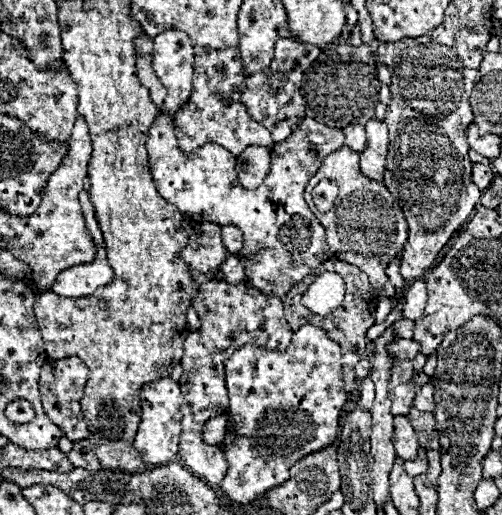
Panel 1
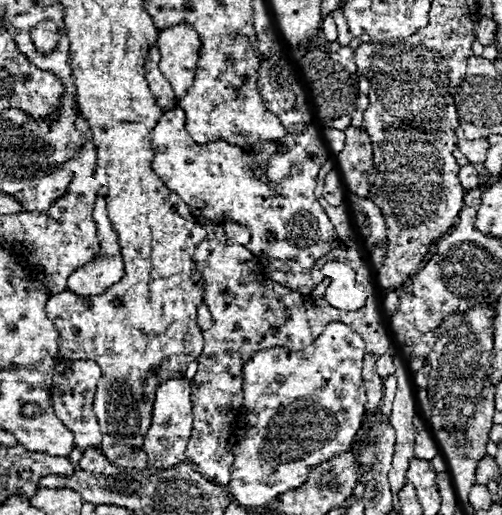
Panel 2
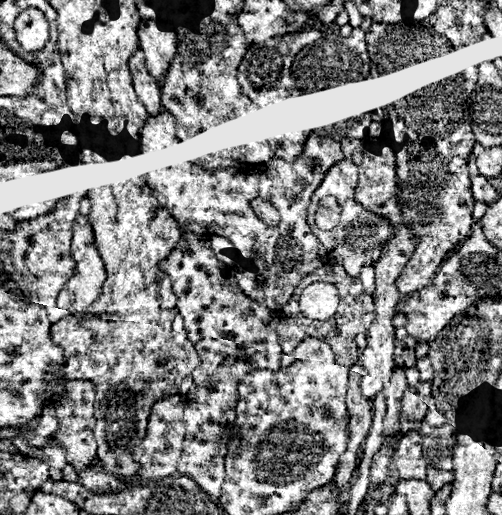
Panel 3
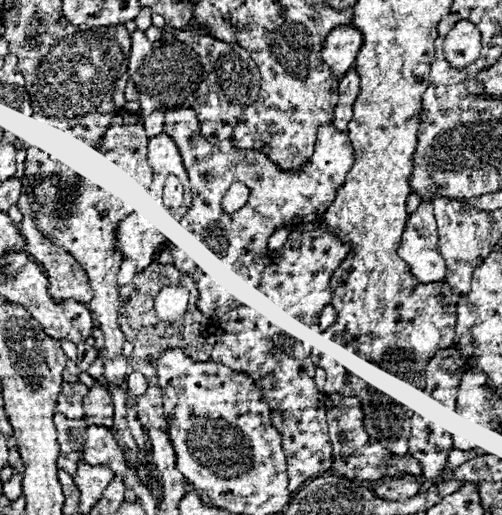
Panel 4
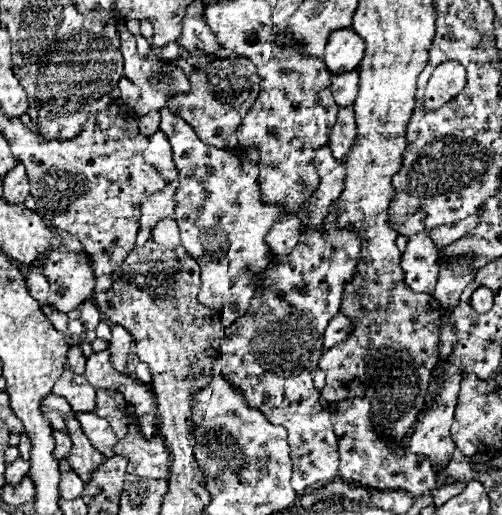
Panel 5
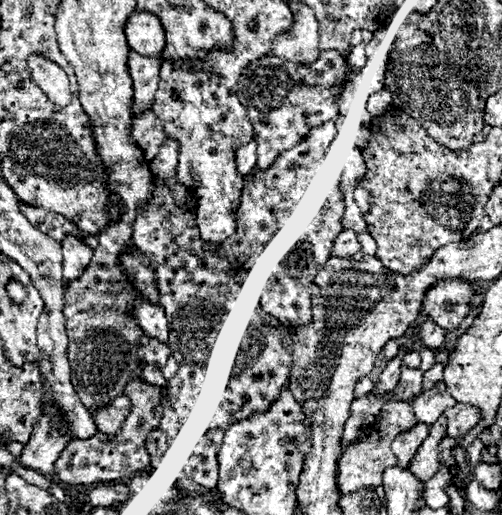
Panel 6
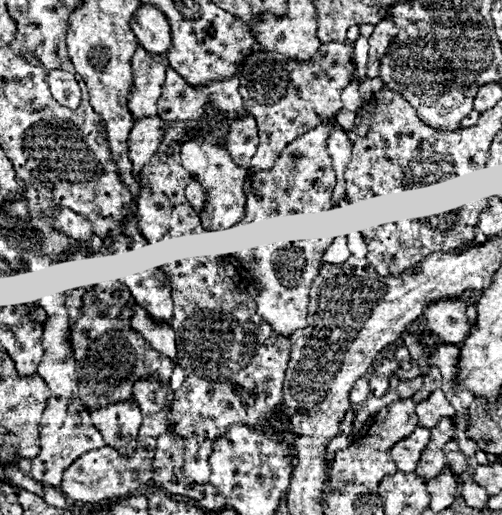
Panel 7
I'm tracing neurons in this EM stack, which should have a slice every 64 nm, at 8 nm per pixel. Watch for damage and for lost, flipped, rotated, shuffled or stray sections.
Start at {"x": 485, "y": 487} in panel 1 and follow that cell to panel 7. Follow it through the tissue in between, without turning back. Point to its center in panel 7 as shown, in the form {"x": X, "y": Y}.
{"x": 493, "y": 476}

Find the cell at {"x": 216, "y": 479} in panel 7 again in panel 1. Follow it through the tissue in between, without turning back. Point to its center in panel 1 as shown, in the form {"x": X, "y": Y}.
{"x": 283, "y": 405}

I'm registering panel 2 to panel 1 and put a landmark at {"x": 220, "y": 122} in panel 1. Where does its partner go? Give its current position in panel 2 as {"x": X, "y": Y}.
{"x": 228, "y": 113}

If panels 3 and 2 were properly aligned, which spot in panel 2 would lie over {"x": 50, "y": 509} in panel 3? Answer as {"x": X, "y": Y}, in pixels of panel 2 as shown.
{"x": 53, "y": 501}

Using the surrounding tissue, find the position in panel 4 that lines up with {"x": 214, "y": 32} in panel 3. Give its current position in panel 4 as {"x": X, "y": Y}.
{"x": 281, "y": 40}

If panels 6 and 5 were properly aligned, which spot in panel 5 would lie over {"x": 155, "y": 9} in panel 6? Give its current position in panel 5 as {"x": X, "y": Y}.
{"x": 336, "y": 22}

